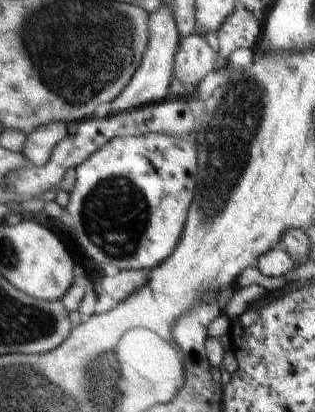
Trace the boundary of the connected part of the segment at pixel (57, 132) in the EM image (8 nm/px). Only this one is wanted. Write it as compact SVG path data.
M62 121L40 126L26 138L21 153L36 167L44 165L51 158L55 146L66 136L68 136L67 125Z

